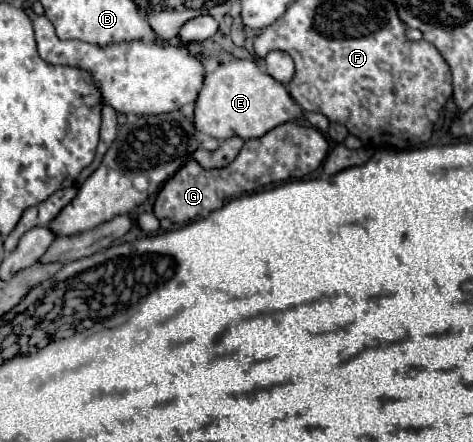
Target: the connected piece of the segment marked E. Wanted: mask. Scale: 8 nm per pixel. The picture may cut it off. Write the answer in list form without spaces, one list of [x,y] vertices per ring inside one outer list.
[[[233,59],[205,75],[203,87],[195,101],[193,125],[199,133],[211,135],[221,141],[235,135],[243,139],[257,139],[273,127],[301,115],[301,107],[291,99],[285,85],[263,73],[255,61]]]

